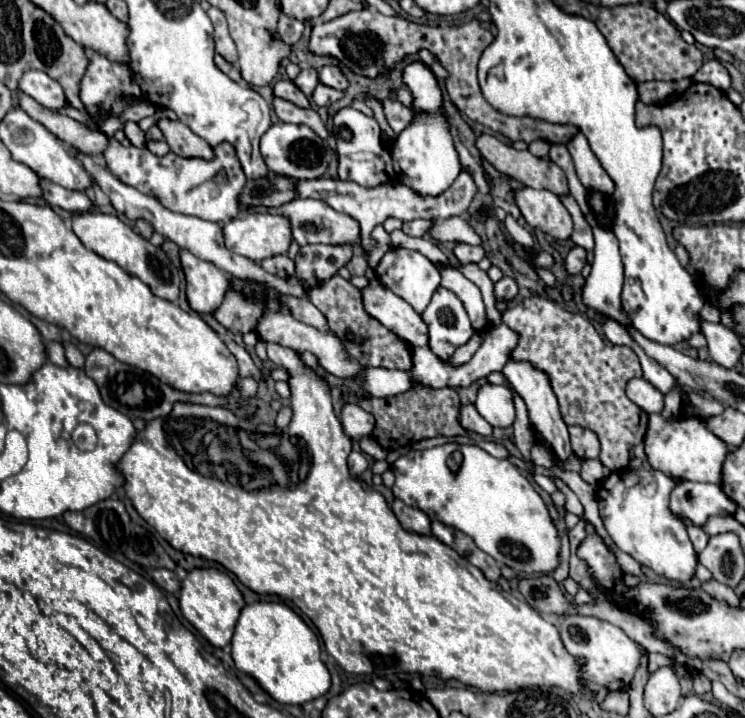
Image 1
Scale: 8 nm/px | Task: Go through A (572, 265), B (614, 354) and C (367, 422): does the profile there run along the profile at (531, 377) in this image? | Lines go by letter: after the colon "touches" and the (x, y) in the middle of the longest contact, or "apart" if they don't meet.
A: apart
B: touches (549, 385)
C: apart

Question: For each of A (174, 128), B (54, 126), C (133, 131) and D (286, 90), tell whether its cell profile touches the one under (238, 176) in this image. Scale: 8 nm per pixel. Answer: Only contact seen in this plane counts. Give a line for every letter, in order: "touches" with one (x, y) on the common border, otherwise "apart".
A: touches (194, 157)
B: touches (105, 148)
C: touches (138, 147)
D: apart

